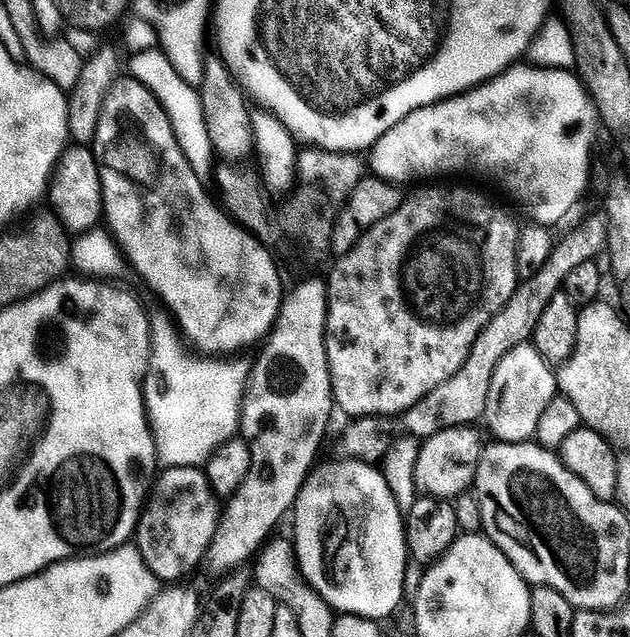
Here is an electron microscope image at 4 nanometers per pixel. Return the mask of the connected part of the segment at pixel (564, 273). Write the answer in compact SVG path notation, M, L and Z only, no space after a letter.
M599 212L594 214L579 230L574 230L566 239L555 245L552 256L548 256L548 264L536 272L536 276L525 279L509 300L506 307L487 325L484 332L472 344L468 360L440 388L436 388L420 404L408 408L400 415L400 422L407 435L419 440L431 438L436 432L444 432L457 426L474 426L483 421L488 404L488 388L492 388L492 376L496 376L496 368L500 368L500 360L508 356L517 346L525 346L533 339L536 328L540 324L540 316L548 309L548 304L557 294L563 293L568 276L580 264L593 262L598 253L607 247L607 216Z

